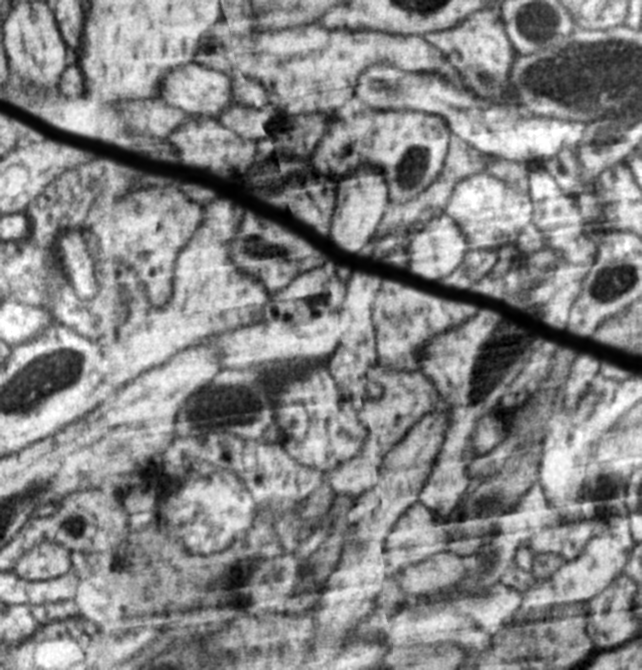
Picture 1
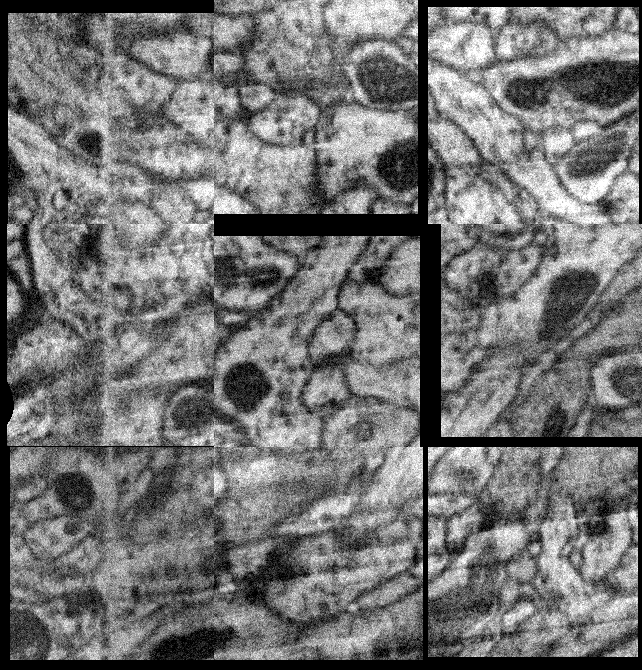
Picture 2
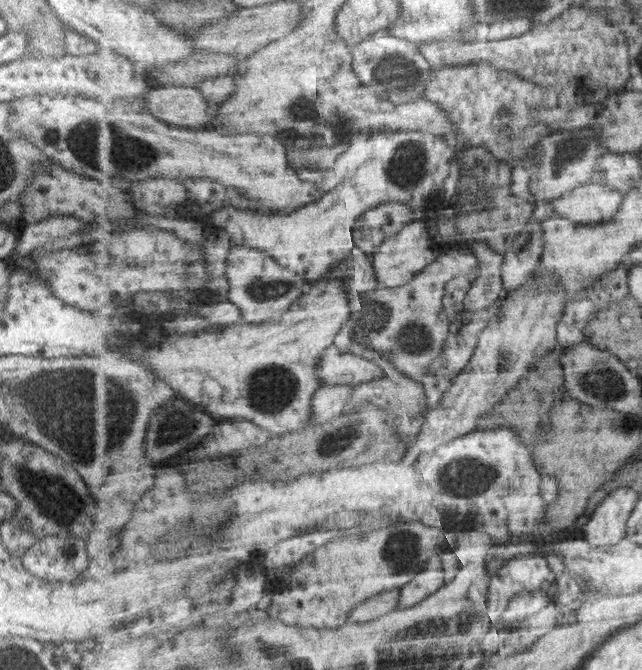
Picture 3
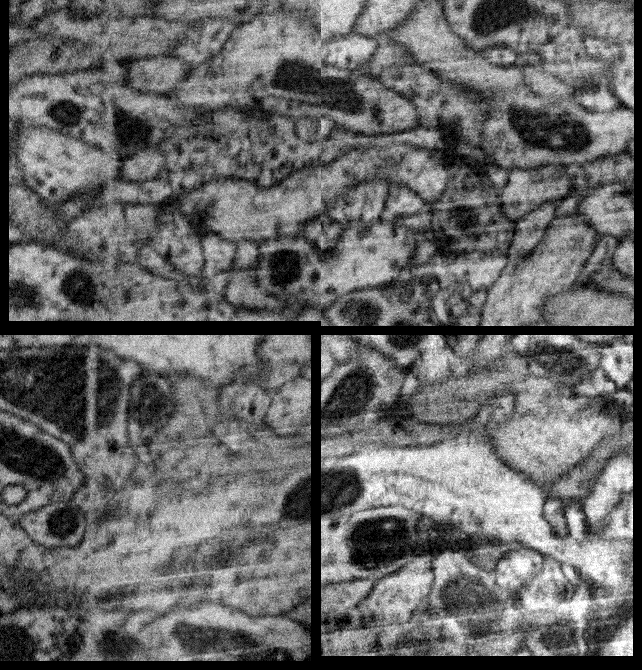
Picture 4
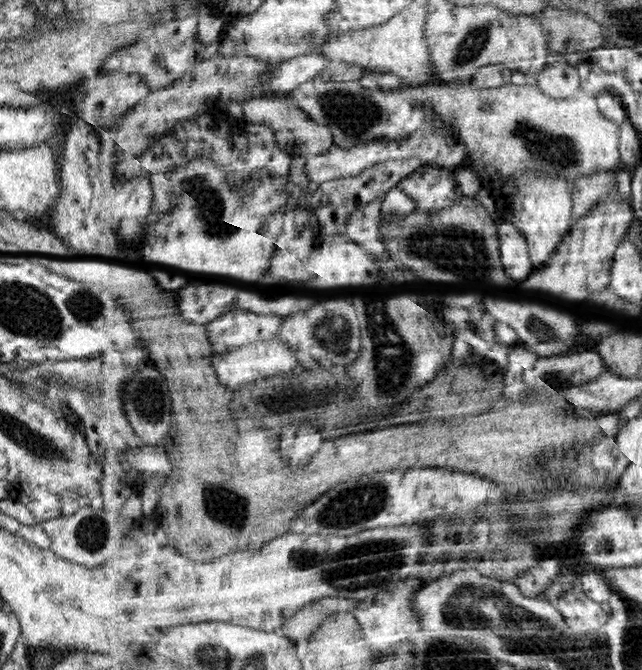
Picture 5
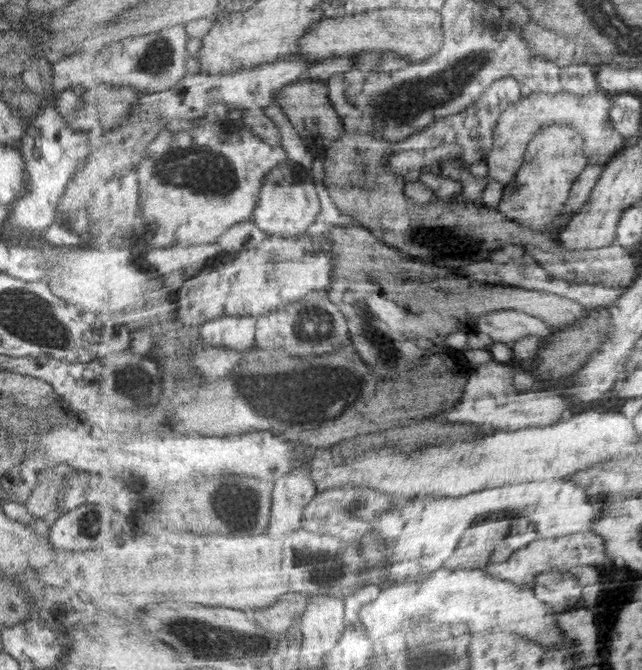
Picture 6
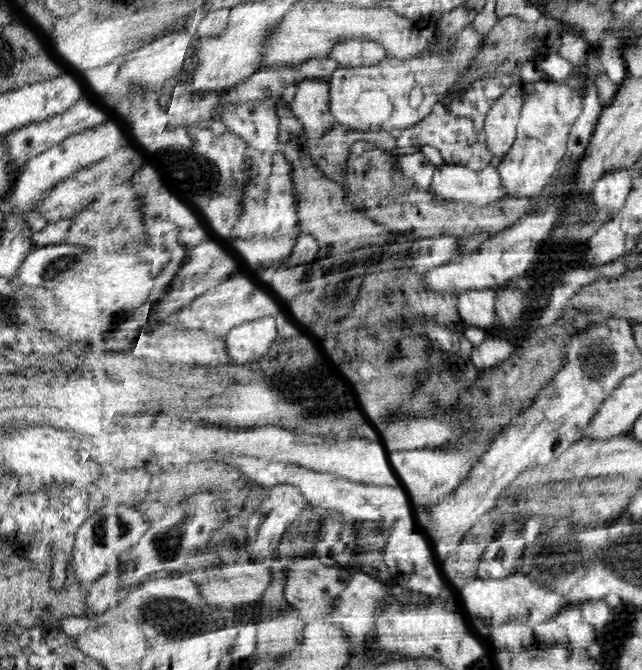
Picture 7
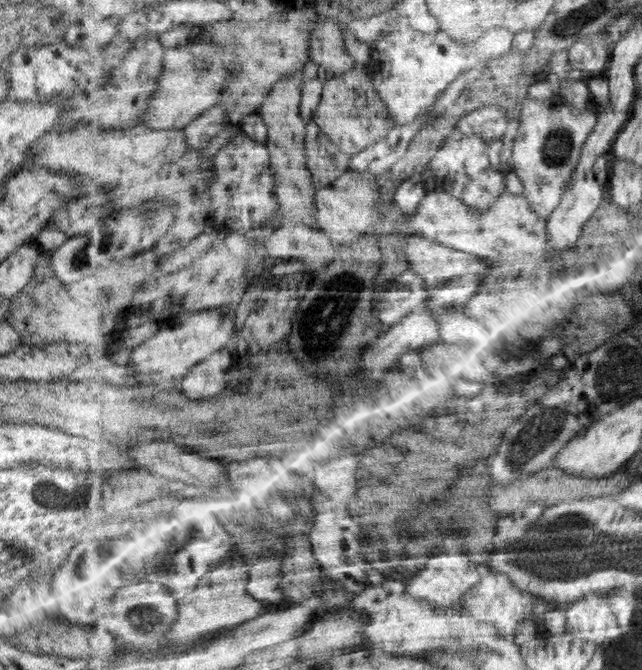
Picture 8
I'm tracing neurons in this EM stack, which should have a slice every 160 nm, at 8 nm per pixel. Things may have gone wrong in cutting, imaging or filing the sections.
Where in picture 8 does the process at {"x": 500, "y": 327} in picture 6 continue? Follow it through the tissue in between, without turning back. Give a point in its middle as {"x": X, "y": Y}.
{"x": 459, "y": 328}

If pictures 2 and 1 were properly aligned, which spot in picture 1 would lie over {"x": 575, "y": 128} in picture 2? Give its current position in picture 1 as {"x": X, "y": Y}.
{"x": 572, "y": 120}

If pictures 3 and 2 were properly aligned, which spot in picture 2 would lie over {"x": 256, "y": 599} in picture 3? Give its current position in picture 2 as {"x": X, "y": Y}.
{"x": 229, "y": 588}

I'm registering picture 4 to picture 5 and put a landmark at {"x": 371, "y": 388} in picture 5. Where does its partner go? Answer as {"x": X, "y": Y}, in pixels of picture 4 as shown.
{"x": 350, "y": 381}

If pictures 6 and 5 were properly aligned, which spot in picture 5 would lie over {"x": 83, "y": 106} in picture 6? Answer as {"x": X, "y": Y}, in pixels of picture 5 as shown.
{"x": 81, "y": 97}

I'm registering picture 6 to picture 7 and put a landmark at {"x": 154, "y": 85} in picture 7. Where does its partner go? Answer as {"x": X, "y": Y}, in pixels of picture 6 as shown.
{"x": 157, "y": 60}

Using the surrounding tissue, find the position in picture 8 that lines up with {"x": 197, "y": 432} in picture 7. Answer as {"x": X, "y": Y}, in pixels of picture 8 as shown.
{"x": 177, "y": 461}

